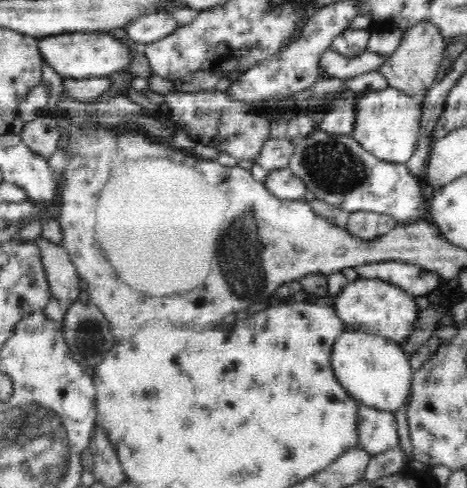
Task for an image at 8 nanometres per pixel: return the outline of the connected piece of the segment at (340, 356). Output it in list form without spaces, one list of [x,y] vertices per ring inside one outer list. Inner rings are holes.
[[[346,328],[335,341],[331,367],[336,380],[349,396],[362,405],[393,412],[404,406],[406,398],[410,396],[412,360],[404,355],[401,344],[392,343],[381,336]]]

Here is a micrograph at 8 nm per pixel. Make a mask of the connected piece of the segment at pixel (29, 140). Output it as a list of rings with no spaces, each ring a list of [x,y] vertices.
[[[50,113],[25,119],[26,124],[20,132],[21,139],[30,150],[48,160],[56,152],[60,140],[56,119]]]

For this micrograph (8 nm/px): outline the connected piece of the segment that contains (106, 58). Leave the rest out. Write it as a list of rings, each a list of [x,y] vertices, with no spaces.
[[[108,31],[66,32],[58,36],[36,39],[38,50],[44,60],[61,77],[74,80],[104,78],[120,72],[129,72],[132,64],[132,51],[120,39],[108,35]]]

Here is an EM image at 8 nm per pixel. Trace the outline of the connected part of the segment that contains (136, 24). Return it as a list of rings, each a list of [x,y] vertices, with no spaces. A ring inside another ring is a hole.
[[[165,12],[144,14],[133,18],[123,29],[139,46],[150,44],[171,35],[178,28],[176,20]]]

